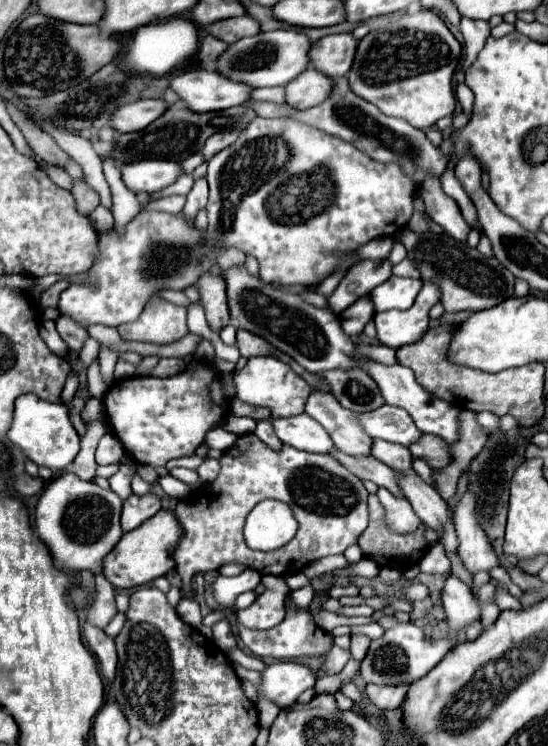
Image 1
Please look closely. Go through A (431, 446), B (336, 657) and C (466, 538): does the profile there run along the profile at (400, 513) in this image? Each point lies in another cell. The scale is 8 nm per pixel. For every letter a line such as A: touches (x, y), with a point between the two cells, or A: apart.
A: apart
B: apart
C: apart

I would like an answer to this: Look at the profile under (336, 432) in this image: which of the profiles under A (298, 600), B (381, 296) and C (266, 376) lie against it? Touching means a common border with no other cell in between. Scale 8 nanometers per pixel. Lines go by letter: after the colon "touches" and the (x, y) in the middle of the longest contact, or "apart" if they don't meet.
A: apart
B: apart
C: touches (305, 400)

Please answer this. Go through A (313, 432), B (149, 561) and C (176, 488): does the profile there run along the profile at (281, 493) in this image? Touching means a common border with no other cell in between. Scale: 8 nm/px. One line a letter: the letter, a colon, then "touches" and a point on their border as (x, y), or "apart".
A: touches (304, 450)
B: touches (180, 538)
C: touches (185, 498)

